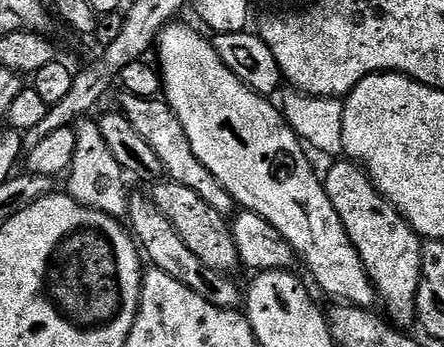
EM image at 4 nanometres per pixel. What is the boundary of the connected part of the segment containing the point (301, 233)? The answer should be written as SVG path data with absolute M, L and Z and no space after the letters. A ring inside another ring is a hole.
M172 22L159 33L157 41L157 52L159 48L159 60L157 59L157 67L161 73L161 92L165 97L166 104L175 112L177 118L184 127L185 134L193 148L196 158L208 168L213 178L221 184L221 186L230 194L240 209L257 214L261 218L265 218L265 222L269 222L269 226L273 226L273 230L277 230L277 234L281 234L281 238L285 238L285 242L289 242L291 249L295 251L296 257L305 267L311 271L311 276L315 279L315 284L327 296L332 296L332 301L342 302L345 304L355 304L358 308L370 309L376 303L377 293L375 287L371 285L371 280L367 276L365 266L359 257L359 251L353 246L353 242L349 238L349 234L345 234L345 226L341 226L341 218L337 218L337 210L333 210L333 202L329 202L329 194L323 189L323 181L311 169L311 160L303 153L304 145L296 136L293 129L287 124L286 118L278 107L271 105L272 101L265 96L257 95L253 90L249 90L249 86L245 86L245 82L241 82L241 78L237 78L237 74L233 74L233 70L229 70L229 66L225 66L225 62L221 62L221 58L217 54L214 43L210 39L206 40L202 36L202 31L194 32L187 24L179 24L180 22Z

